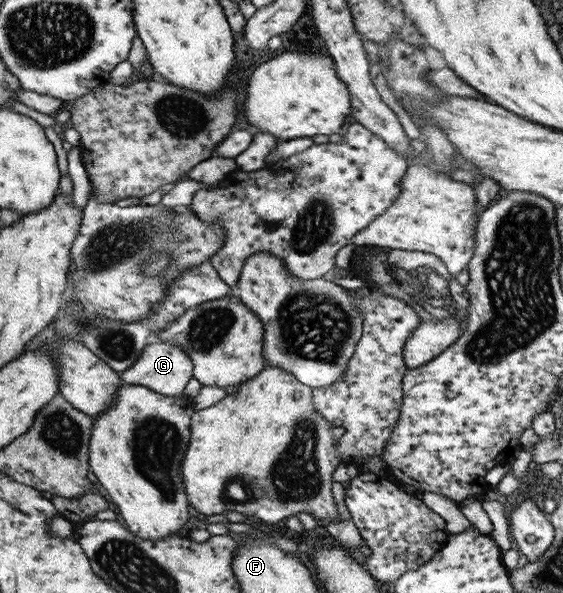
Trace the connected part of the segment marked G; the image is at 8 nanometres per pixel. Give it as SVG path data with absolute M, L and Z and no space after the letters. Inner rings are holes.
M156 339L149 340L134 364L118 374L118 380L122 383L144 385L164 396L180 395L190 378L192 378L190 358L184 356L184 352L178 345Z

